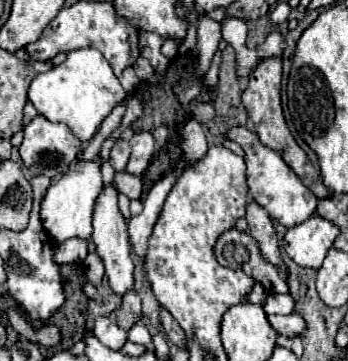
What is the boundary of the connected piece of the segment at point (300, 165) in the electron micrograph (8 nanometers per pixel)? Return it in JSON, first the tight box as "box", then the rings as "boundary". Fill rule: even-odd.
{"box":[242,57,332,199],"boundary":[[[272,57],[272,59],[266,59],[262,61],[252,73],[250,73],[250,81],[248,81],[248,89],[242,93],[242,103],[248,111],[248,117],[252,119],[254,123],[254,131],[258,135],[258,139],[274,149],[276,153],[282,155],[282,159],[286,161],[286,165],[290,165],[290,169],[300,177],[300,181],[318,197],[318,199],[326,199],[326,197],[332,197],[332,191],[326,189],[322,185],[322,179],[320,179],[320,173],[314,169],[314,165],[310,163],[310,159],[306,157],[306,153],[298,147],[298,143],[294,141],[286,121],[284,121],[284,115],[282,115],[282,105],[280,105],[280,79],[282,79],[282,59],[278,57]]]}

